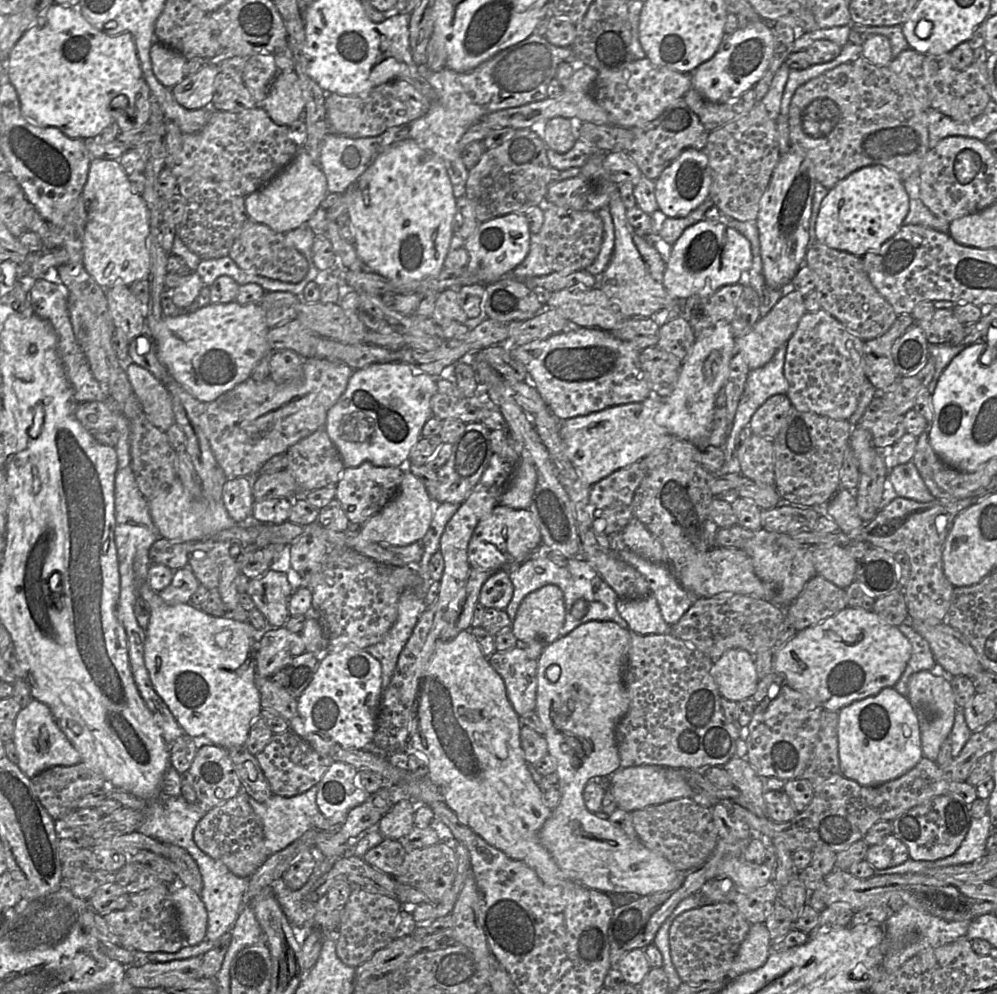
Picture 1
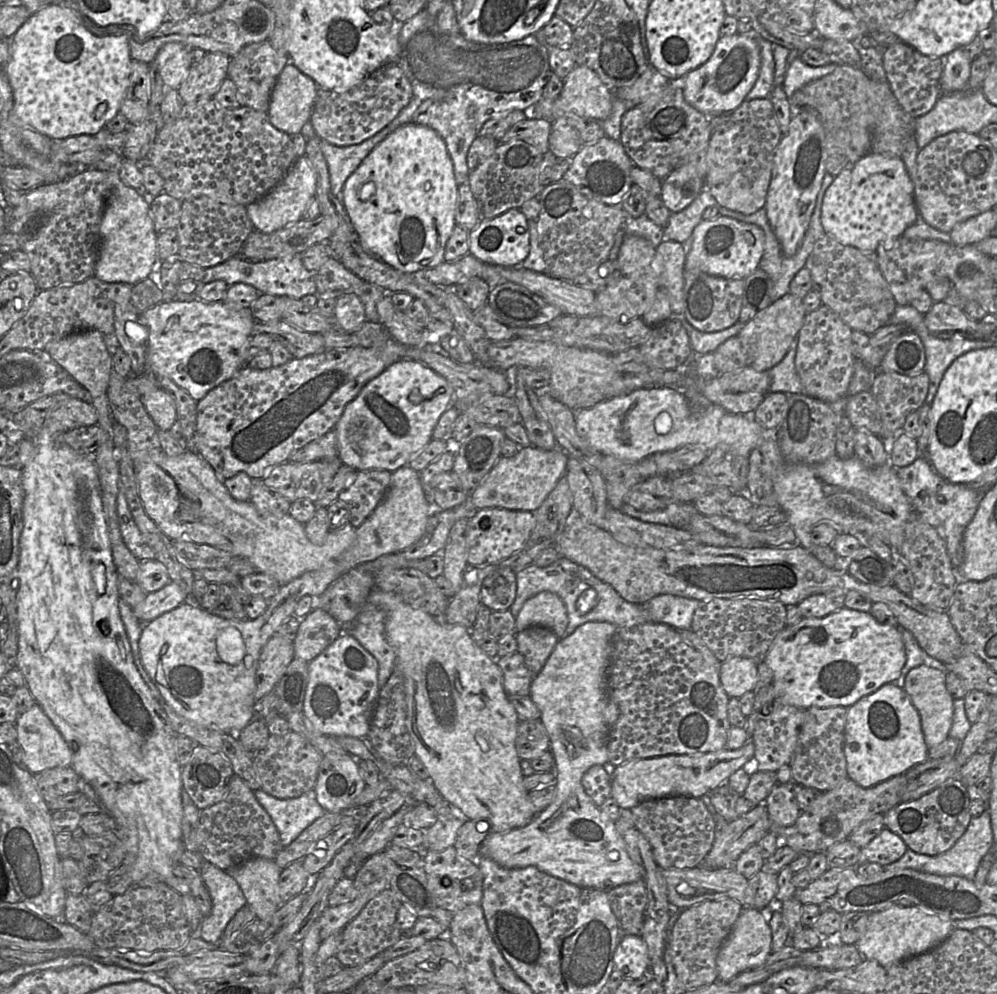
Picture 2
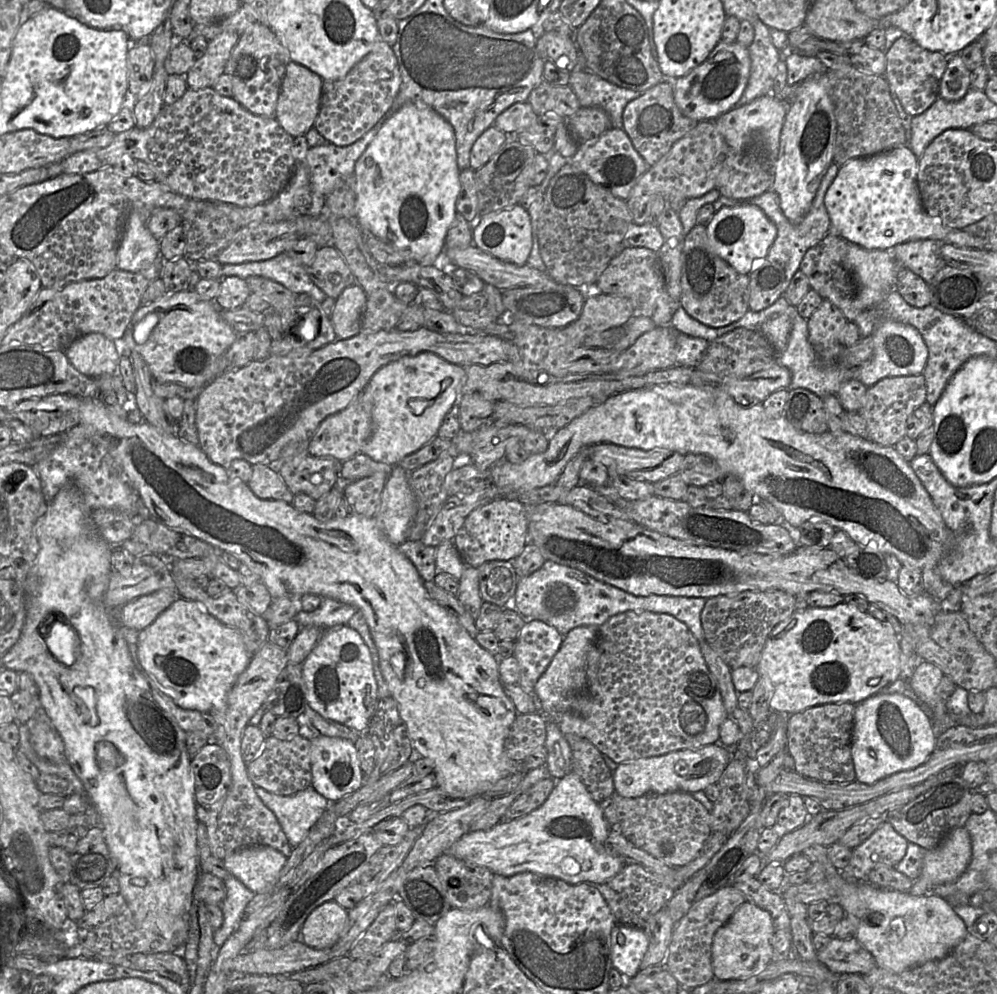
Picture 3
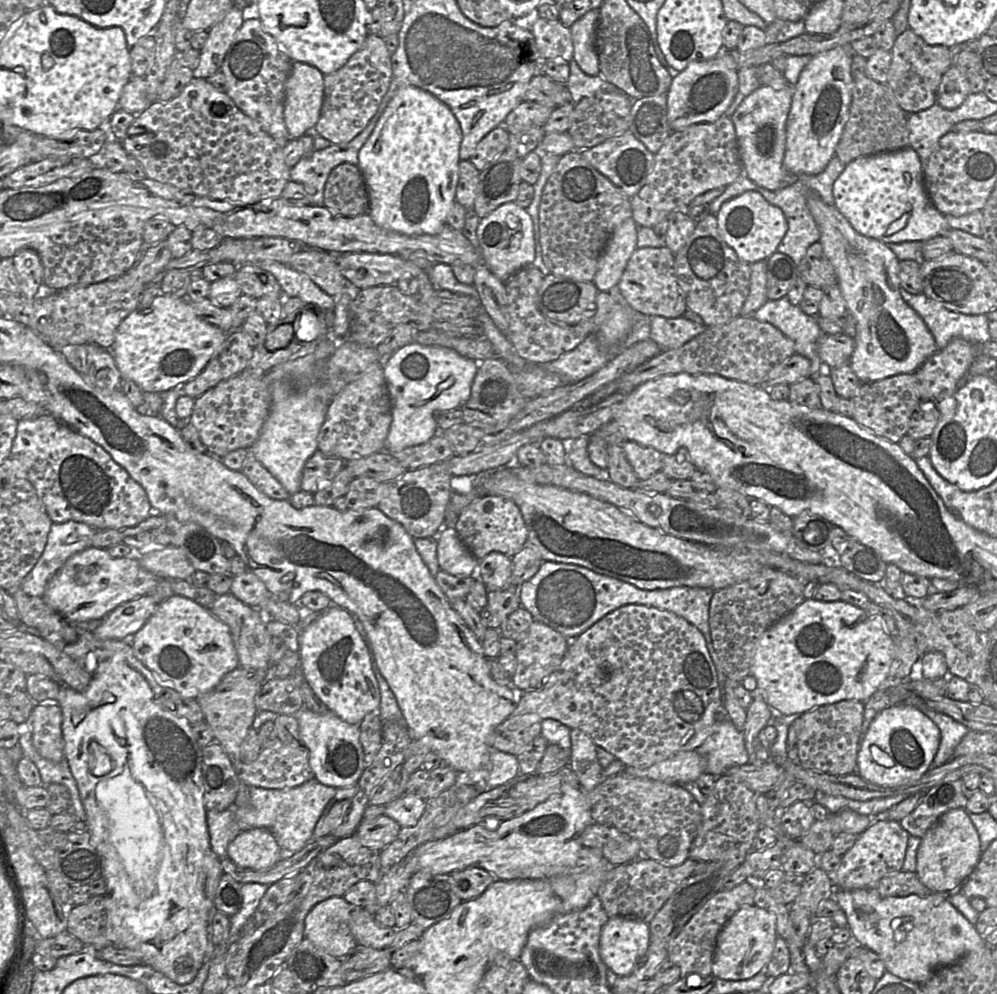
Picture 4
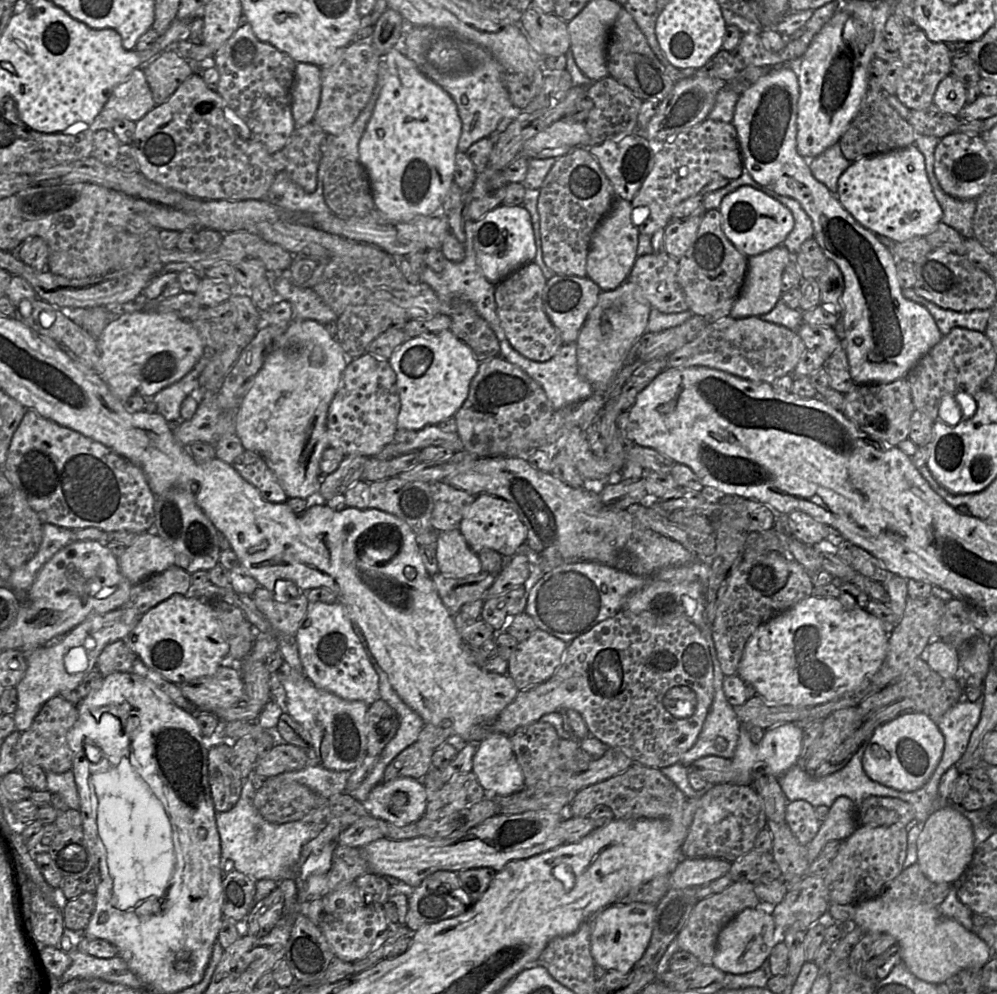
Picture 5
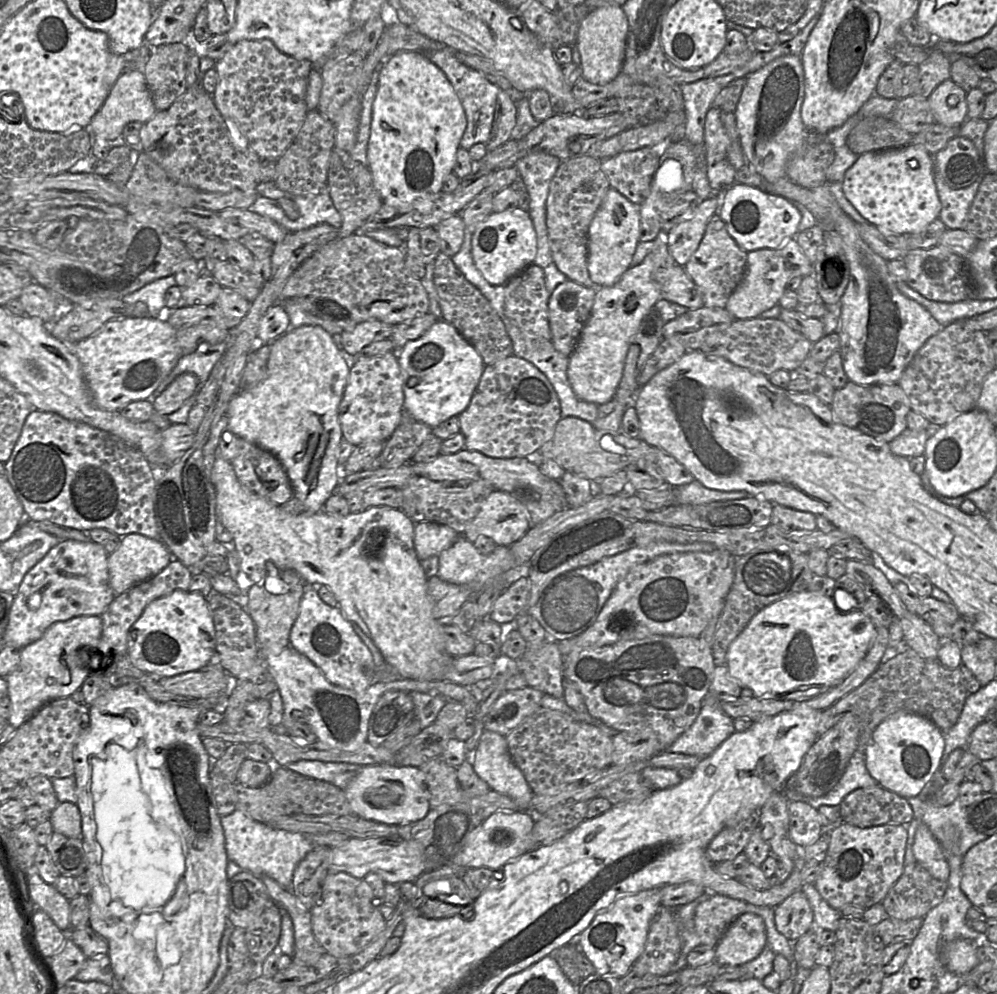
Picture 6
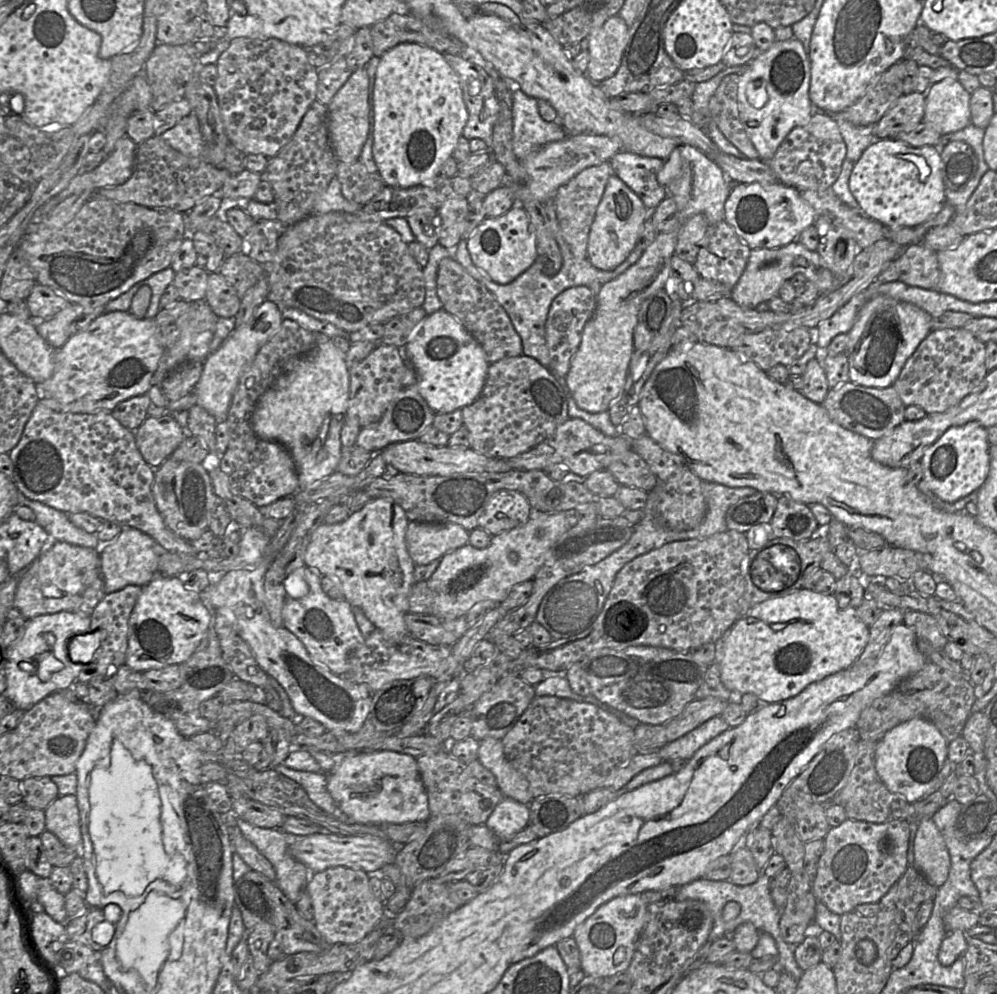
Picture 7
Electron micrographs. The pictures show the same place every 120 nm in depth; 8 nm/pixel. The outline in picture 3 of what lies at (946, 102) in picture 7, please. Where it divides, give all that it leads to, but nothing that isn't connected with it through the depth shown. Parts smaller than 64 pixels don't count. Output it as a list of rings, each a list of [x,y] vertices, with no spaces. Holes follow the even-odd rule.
[[[959,54],[947,56],[948,62],[940,81],[939,98],[955,102],[961,100],[970,89],[970,74]]]

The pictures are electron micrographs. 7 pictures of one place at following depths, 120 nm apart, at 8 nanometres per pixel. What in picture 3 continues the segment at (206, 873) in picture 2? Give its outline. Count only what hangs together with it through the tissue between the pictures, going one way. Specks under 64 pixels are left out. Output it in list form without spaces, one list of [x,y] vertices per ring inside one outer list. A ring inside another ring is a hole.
[[[231,876],[224,881],[226,897],[221,903],[223,923],[220,928],[214,931],[214,943],[220,947],[237,930],[244,918],[244,910],[247,904],[253,899],[255,893],[247,888],[242,882]]]

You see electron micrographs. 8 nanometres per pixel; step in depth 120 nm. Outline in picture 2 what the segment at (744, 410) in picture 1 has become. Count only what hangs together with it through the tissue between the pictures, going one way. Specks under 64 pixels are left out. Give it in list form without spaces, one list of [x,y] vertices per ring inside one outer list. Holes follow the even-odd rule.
[[[797,337],[792,341],[784,358],[767,371],[770,378],[769,392],[785,394],[806,394],[804,386],[795,369],[795,356],[798,346]]]

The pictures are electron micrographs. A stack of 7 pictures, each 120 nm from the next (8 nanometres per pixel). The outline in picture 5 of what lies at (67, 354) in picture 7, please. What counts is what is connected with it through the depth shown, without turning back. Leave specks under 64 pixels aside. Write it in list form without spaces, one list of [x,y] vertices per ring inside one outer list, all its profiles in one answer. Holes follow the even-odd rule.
[[[153,308],[119,316],[105,327],[97,344],[100,377],[120,400],[136,394],[154,396],[189,373],[206,349],[190,321]]]

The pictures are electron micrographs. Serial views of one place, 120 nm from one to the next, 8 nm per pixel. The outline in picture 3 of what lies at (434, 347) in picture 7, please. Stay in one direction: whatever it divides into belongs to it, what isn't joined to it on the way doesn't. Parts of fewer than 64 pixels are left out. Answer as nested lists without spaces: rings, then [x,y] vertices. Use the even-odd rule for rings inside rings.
[[[422,352],[414,356],[404,356],[400,359],[390,362],[381,367],[370,379],[369,383],[365,387],[373,398],[372,409],[372,432],[369,439],[364,444],[361,452],[377,462],[383,462],[390,465],[397,465],[407,455],[416,452],[424,445],[431,442],[436,436],[438,429],[449,410],[455,403],[459,404],[461,388],[465,382],[465,370],[464,367],[458,364],[454,364],[444,360],[438,355],[432,352]]]

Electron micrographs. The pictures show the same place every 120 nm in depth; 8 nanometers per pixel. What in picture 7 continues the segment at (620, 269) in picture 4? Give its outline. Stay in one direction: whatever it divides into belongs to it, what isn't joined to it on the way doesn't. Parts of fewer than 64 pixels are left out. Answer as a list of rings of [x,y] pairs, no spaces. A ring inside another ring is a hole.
[[[617,175],[610,176],[591,226],[588,260],[599,270],[611,271],[623,263],[634,250],[645,221],[651,216],[639,196]]]

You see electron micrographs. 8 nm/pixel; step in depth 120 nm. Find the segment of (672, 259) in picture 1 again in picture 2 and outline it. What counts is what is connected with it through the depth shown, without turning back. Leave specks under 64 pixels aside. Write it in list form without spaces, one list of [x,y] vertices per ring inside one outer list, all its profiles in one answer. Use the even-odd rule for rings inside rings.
[[[718,215],[711,220],[702,220],[694,229],[685,259],[685,271],[699,270],[712,276],[726,279],[745,279],[759,266],[764,253],[765,234],[757,225]]]

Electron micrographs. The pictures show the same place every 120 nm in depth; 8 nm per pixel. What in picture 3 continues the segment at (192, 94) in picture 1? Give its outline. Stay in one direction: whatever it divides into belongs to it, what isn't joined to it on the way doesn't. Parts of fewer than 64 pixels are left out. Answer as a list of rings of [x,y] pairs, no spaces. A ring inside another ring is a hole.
[[[224,31],[208,41],[204,55],[195,60],[185,75],[188,88],[199,90],[213,87],[218,78],[225,73],[231,52],[240,35],[234,31]]]

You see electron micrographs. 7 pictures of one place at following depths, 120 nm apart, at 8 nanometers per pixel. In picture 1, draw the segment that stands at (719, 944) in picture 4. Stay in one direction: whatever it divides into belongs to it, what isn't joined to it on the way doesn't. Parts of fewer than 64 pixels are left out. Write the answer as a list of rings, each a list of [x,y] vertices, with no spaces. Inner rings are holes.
[[[765,923],[751,924],[732,962],[728,978],[763,966],[771,952],[771,939]]]

